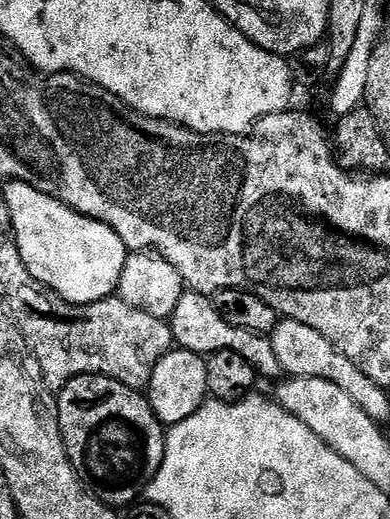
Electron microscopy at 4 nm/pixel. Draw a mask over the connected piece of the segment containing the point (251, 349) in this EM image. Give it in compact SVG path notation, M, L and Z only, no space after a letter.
M192 290L186 291L179 298L179 306L175 306L172 316L169 317L168 326L173 332L173 343L177 348L185 348L188 352L222 352L231 350L247 362L262 376L282 375L279 360L275 358L272 339L266 338L260 332L248 332L242 328L231 326L223 322L219 310L215 310L212 299L208 295Z

